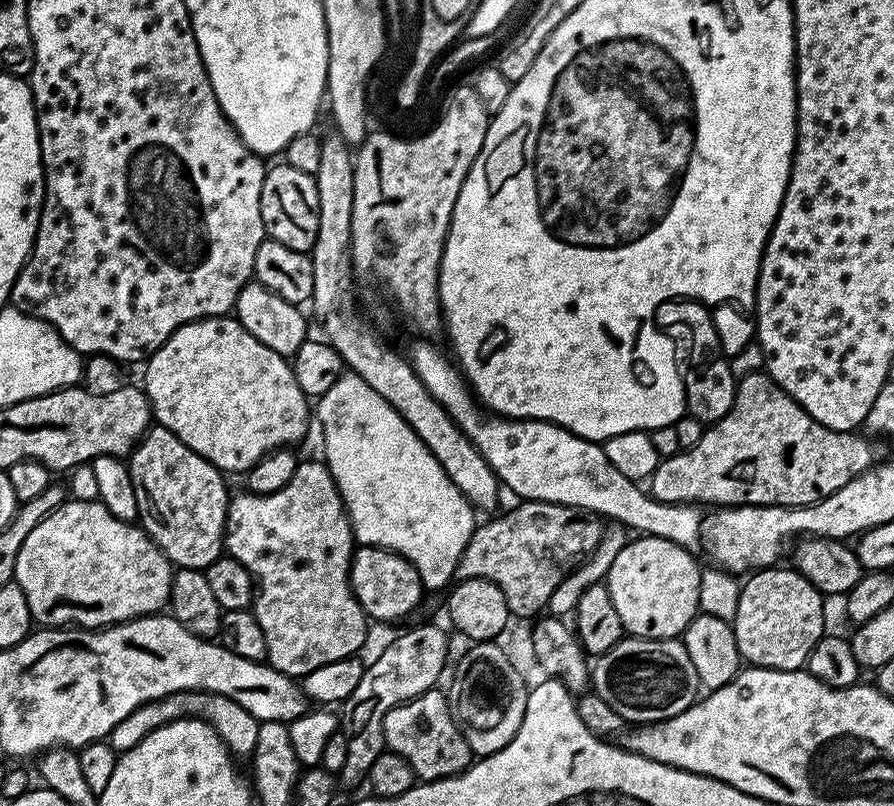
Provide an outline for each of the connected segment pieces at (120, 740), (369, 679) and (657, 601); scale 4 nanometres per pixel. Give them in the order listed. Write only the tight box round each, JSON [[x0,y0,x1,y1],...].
[[108,691,260,757],[338,624,449,788],[606,535,702,640]]

